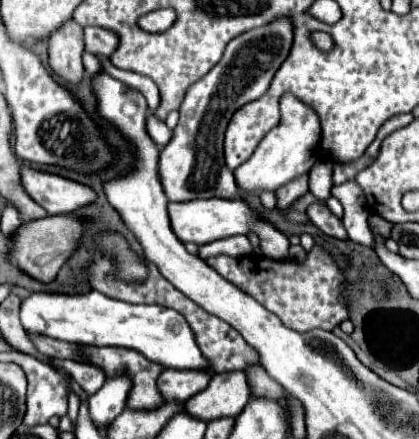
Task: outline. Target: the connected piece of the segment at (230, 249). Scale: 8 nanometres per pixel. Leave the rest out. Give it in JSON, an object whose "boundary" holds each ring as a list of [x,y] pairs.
{"boundary":[[[238,234],[238,236],[230,236],[230,238],[222,238],[210,244],[204,244],[198,252],[198,256],[202,258],[212,258],[212,256],[220,256],[220,254],[228,254],[232,258],[242,258],[248,256],[252,252],[252,246],[248,242],[246,236]]]}

